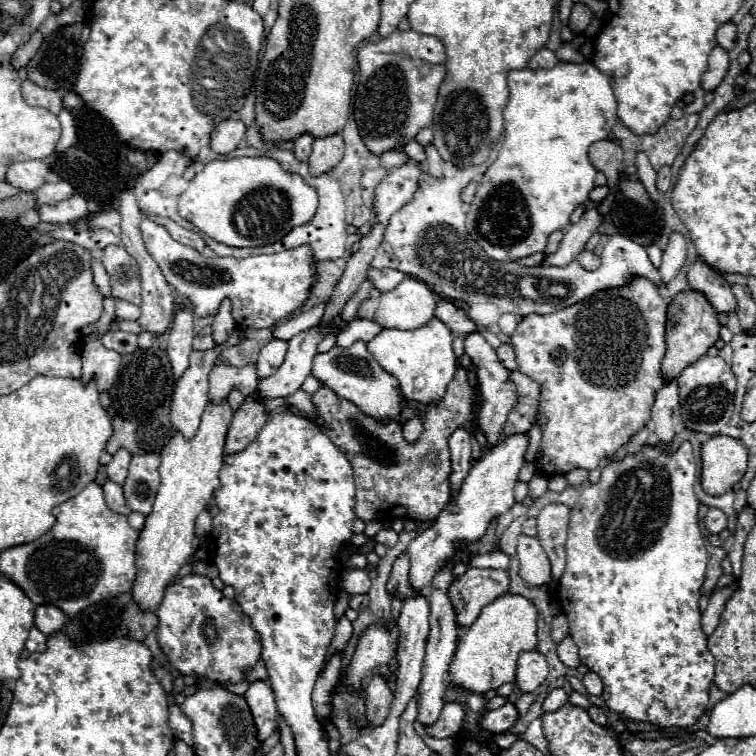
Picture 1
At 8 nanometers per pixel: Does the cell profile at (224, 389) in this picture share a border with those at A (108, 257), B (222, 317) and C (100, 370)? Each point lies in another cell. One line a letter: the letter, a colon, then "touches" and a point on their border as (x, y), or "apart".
A: apart
B: apart
C: apart

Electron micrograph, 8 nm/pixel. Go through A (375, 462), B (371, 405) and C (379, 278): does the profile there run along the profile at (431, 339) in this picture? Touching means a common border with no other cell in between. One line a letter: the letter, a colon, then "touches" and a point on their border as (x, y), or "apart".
A: touches (446, 387)
B: touches (384, 369)
C: apart

